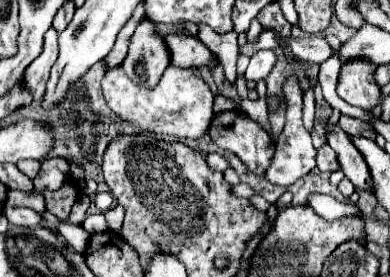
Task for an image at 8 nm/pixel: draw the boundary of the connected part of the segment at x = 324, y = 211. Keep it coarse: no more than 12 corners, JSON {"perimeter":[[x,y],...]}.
{"perimeter":[[310,194],[306,202],[322,218],[332,220],[358,214],[332,196]]}

